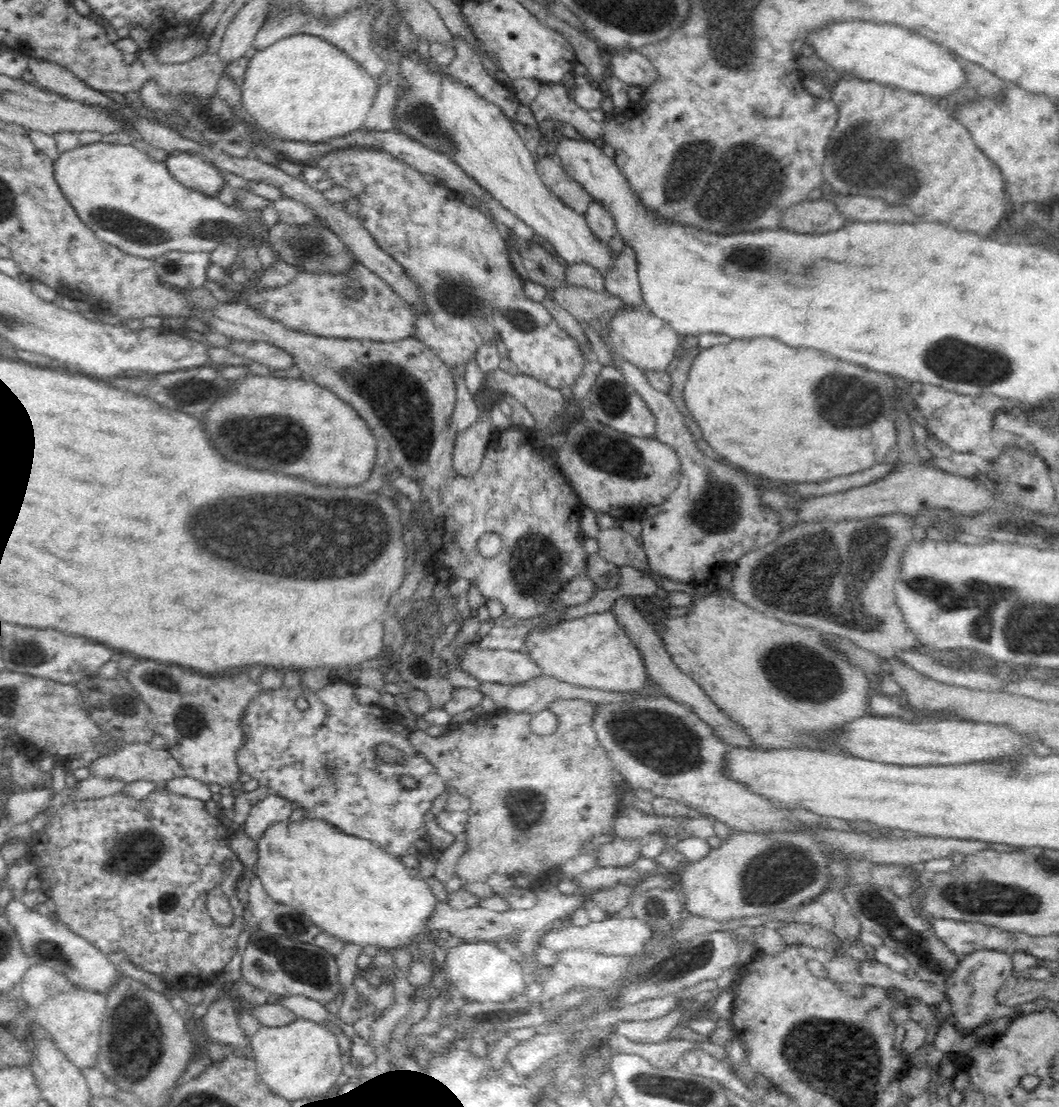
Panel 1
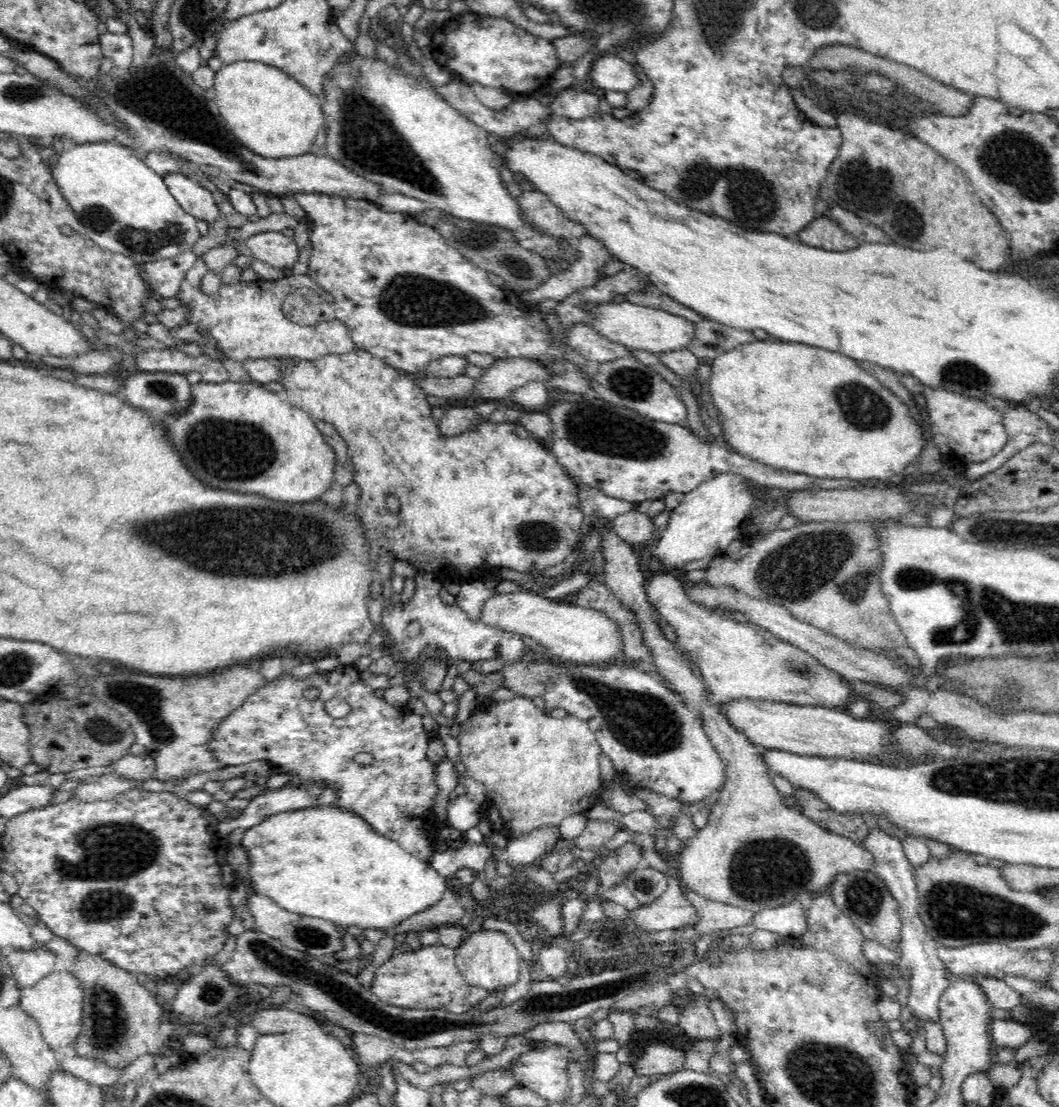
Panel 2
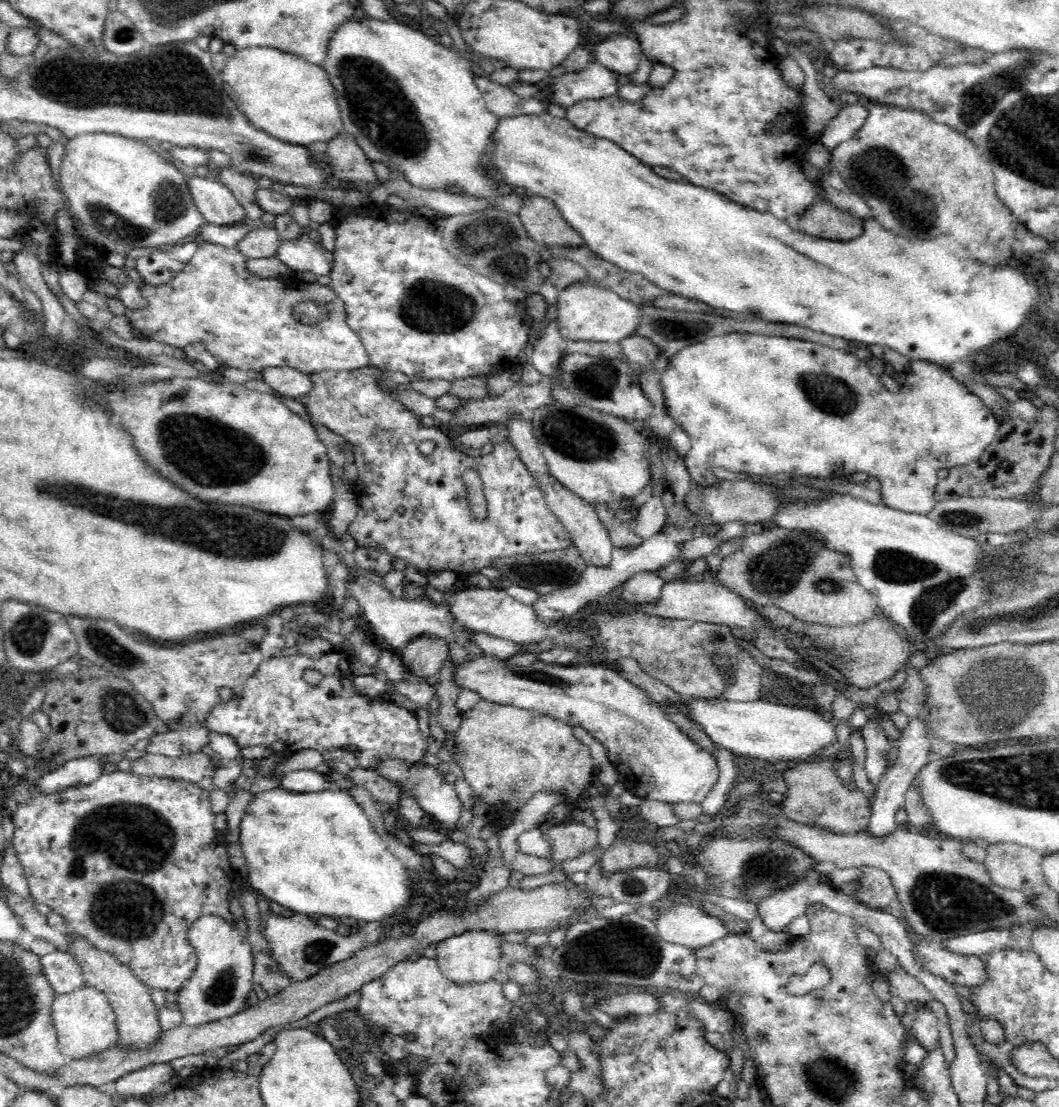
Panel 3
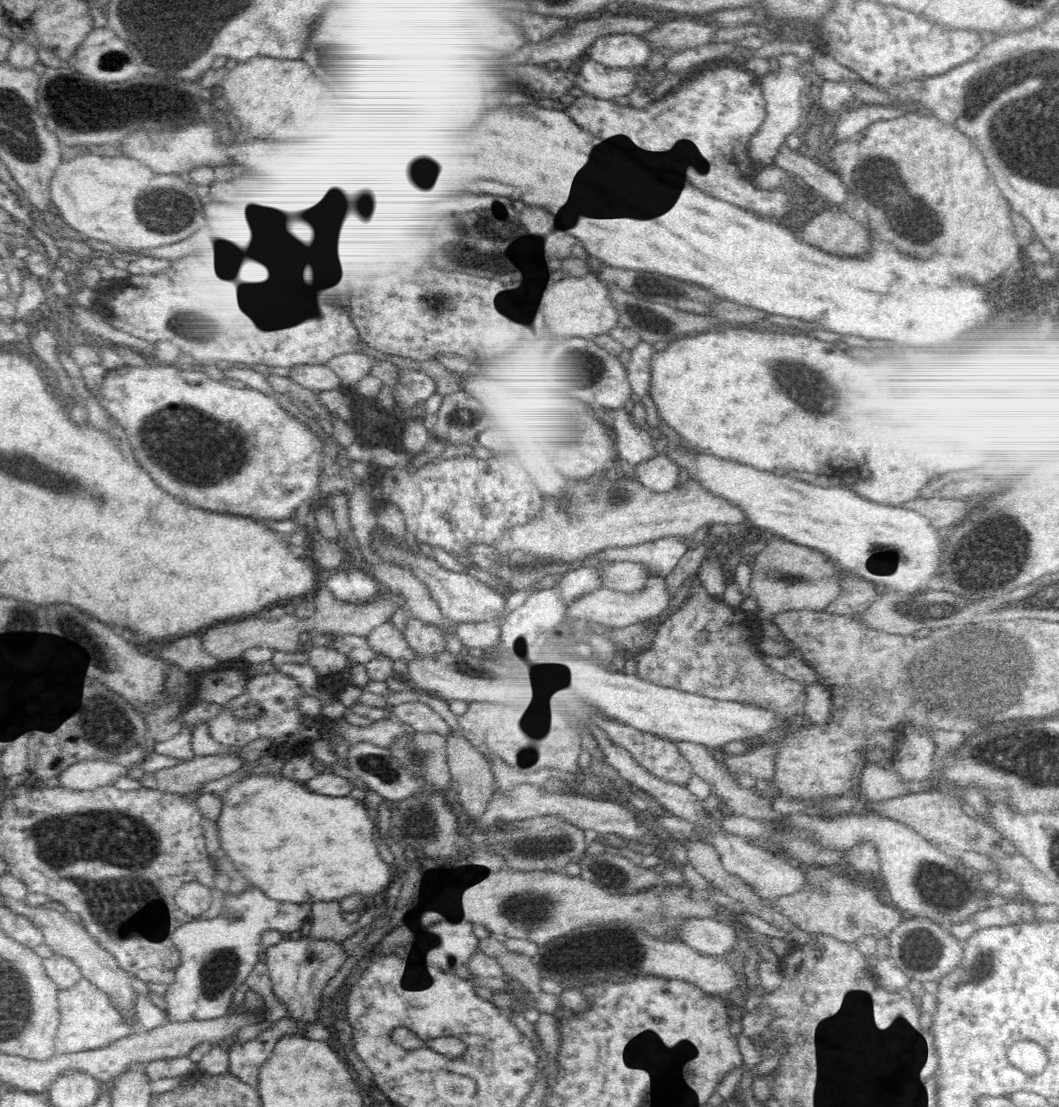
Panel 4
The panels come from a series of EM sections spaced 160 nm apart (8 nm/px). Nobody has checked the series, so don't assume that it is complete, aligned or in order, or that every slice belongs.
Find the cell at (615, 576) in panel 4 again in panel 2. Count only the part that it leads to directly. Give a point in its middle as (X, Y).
(740, 661)

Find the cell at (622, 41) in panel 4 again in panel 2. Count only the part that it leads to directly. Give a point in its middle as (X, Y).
(611, 74)

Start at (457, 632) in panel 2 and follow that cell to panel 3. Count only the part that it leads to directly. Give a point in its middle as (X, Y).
(397, 622)

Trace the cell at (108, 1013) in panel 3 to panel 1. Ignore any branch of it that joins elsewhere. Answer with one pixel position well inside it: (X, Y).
(74, 1019)

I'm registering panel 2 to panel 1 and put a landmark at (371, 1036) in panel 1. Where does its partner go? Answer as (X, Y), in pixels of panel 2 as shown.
(384, 1043)

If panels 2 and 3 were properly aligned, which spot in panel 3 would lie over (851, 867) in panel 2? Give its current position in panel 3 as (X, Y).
(848, 866)

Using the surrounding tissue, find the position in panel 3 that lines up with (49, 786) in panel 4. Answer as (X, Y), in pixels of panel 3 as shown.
(59, 771)

